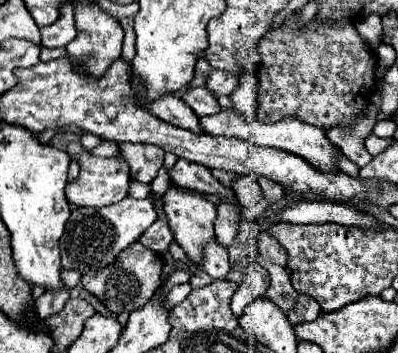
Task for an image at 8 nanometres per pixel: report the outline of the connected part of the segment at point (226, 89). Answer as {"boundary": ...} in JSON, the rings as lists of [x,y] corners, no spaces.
{"boundary":[[[211,71],[205,85],[215,95],[229,95],[231,89],[235,89],[237,81],[239,81],[239,77],[235,77],[233,73],[227,73],[227,71]]]}

